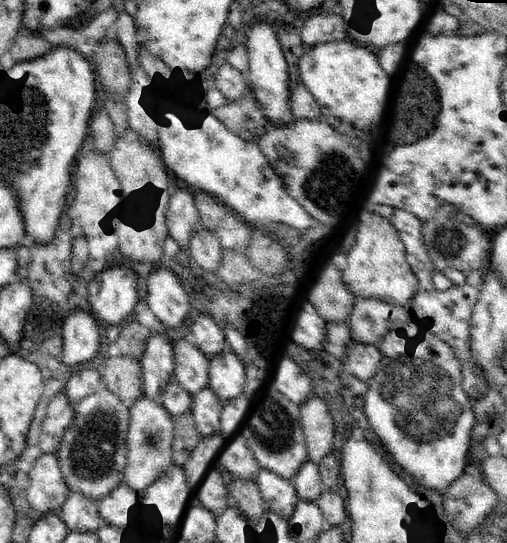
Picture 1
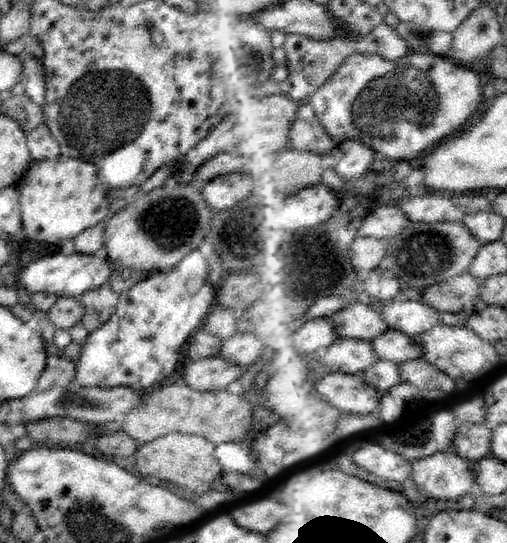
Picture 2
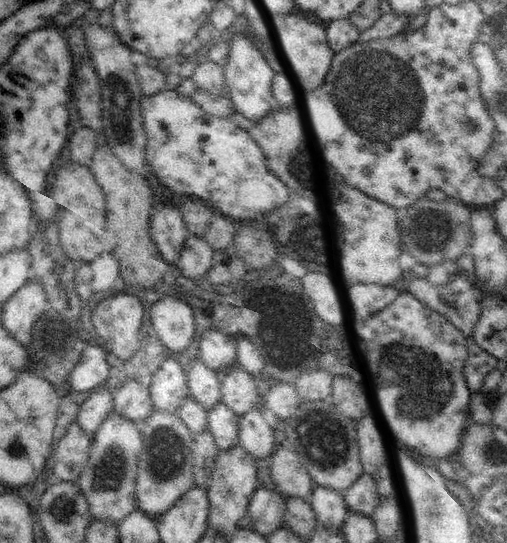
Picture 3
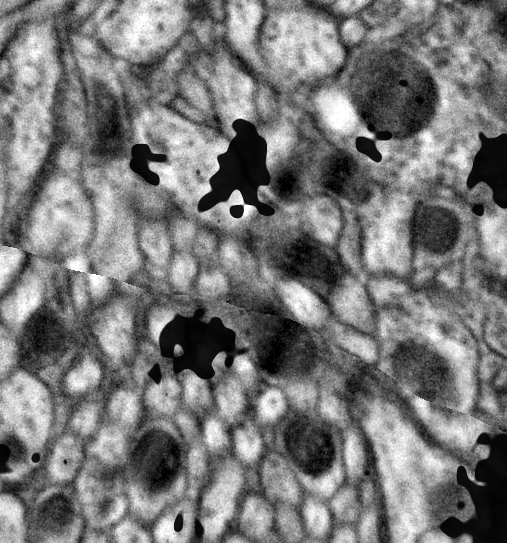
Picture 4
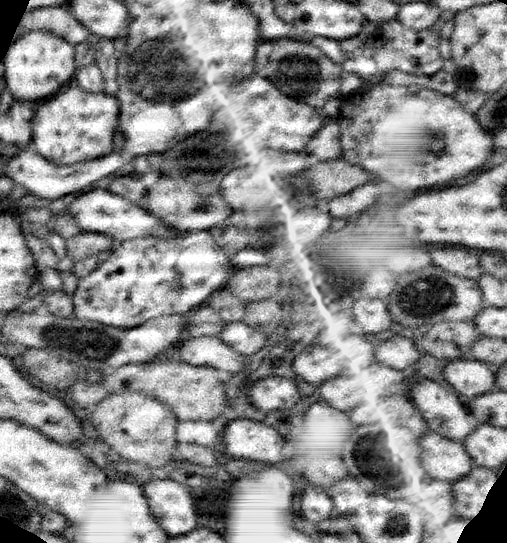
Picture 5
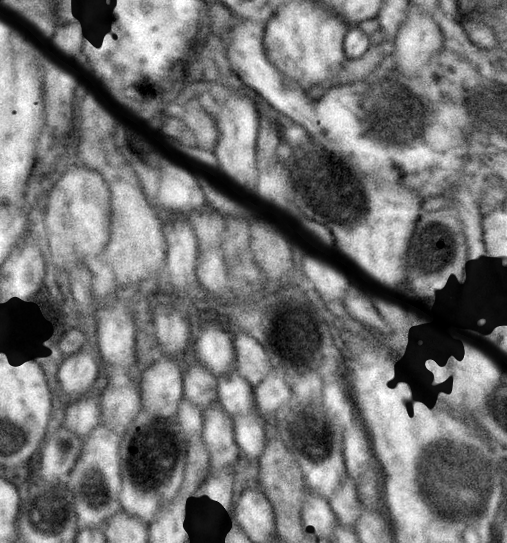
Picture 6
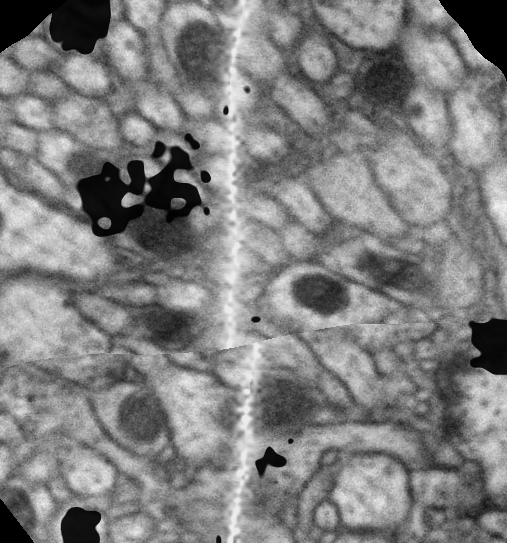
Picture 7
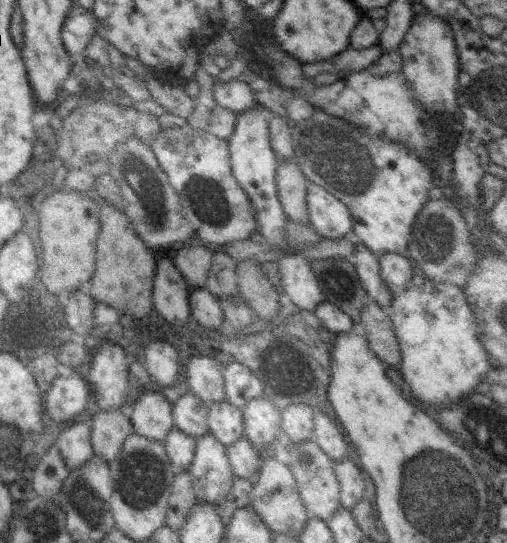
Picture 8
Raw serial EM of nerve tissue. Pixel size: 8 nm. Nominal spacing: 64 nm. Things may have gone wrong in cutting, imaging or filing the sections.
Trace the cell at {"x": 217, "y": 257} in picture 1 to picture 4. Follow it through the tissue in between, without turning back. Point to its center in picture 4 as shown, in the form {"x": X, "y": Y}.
{"x": 185, "y": 268}

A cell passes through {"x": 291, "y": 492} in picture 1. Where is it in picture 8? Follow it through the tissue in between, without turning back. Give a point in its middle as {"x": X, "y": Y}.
{"x": 317, "y": 539}

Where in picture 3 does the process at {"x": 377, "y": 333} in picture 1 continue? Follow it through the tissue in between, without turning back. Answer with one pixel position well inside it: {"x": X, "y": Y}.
{"x": 368, "y": 299}

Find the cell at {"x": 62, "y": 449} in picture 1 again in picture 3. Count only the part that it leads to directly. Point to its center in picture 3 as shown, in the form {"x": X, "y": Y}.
{"x": 109, "y": 483}

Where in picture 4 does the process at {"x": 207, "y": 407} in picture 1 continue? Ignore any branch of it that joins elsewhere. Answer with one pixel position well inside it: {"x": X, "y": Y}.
{"x": 216, "y": 437}

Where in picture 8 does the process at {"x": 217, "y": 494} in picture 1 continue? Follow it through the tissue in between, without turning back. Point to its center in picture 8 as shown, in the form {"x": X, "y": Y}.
{"x": 249, "y": 538}

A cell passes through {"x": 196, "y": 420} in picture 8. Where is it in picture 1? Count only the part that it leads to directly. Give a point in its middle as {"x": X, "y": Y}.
{"x": 191, "y": 366}

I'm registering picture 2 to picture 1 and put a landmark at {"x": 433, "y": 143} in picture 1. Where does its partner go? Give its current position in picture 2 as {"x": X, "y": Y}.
{"x": 149, "y": 78}

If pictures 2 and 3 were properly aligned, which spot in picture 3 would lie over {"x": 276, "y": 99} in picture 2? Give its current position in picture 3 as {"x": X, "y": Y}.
{"x": 400, "y": 268}

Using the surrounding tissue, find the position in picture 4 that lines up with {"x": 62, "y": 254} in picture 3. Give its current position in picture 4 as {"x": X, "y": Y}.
{"x": 36, "y": 246}

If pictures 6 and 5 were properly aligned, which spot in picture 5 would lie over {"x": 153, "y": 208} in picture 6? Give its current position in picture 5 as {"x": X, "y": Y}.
{"x": 168, "y": 362}

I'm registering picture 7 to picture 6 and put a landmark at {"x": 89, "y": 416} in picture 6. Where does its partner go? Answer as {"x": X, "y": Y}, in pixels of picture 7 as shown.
{"x": 284, "y": 37}

